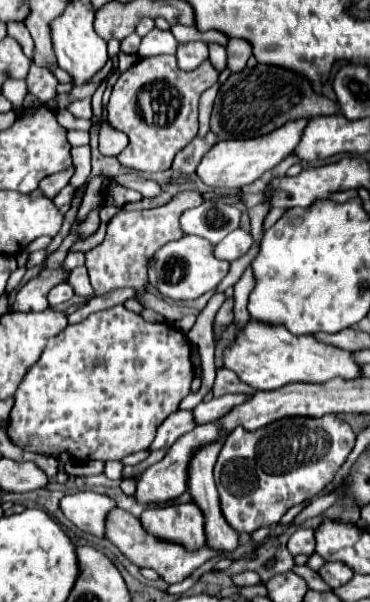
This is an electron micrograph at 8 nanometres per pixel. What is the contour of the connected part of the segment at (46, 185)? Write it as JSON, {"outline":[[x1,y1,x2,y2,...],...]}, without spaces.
{"outline":[[71,169,71,171,63,171,63,173,49,175,47,179,43,179,43,181,39,183,37,189,39,189,47,199,53,199,53,197,55,197,55,195,69,183,71,175,73,175,73,169]]}

